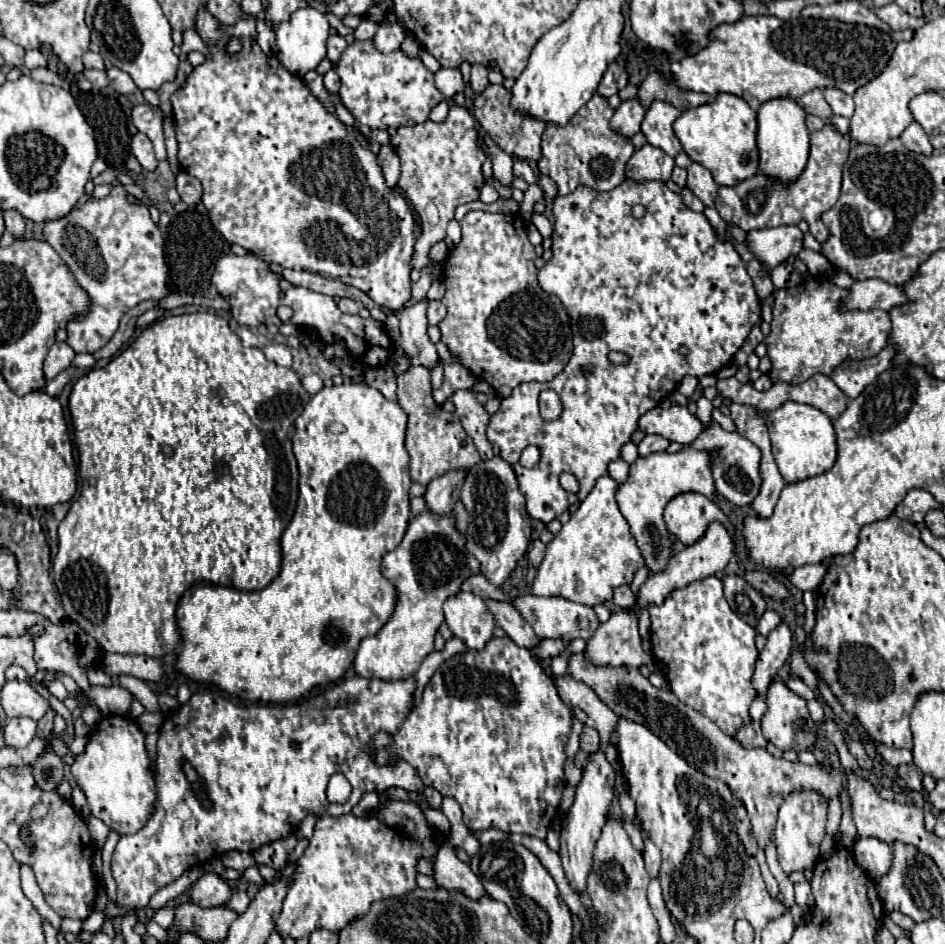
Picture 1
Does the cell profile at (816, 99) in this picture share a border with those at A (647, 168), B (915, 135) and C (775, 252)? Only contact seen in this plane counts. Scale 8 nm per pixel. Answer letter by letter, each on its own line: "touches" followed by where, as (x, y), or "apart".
A: apart
B: apart
C: apart

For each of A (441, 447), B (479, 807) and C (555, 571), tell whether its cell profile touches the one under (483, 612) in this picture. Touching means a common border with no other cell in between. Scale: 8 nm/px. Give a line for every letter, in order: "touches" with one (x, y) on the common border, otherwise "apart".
A: apart
B: touches (484, 647)
C: apart

